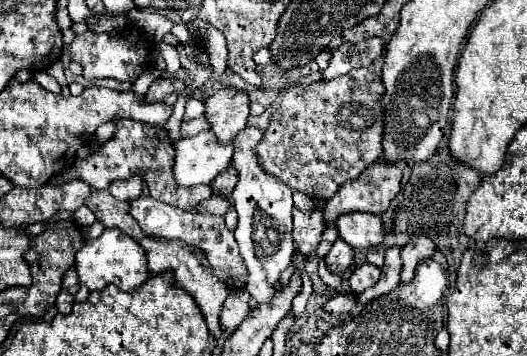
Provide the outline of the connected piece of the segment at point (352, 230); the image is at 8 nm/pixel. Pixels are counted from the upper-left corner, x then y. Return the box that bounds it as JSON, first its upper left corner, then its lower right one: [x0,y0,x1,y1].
[334,212,384,250]

